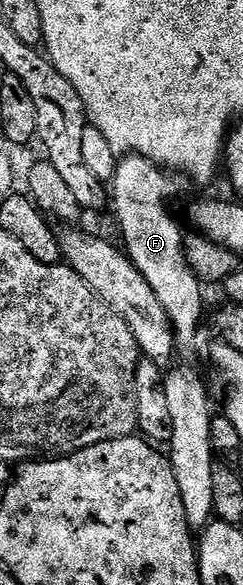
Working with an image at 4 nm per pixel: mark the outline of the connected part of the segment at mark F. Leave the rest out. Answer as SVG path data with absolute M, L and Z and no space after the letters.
M126 155L117 162L116 175L110 184L110 207L116 210L116 219L120 222L123 250L138 273L146 277L150 289L158 293L158 301L162 301L162 309L166 309L176 346L180 349L195 345L200 322L204 319L202 284L184 256L185 232L180 231L179 221L168 208L168 199L174 198L183 189L183 182L183 178L157 163L151 163L146 157Z

